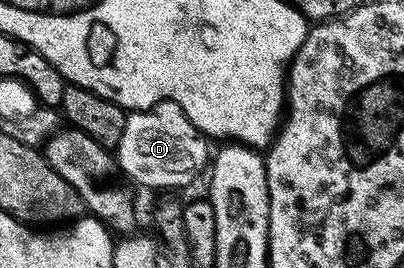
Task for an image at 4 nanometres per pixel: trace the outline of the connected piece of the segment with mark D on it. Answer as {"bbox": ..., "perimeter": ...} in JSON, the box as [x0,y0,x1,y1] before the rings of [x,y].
{"bbox":[114,101,210,189],"perimeter":[[[160,101],[152,109],[128,113],[122,143],[114,150],[120,171],[129,182],[137,181],[148,189],[180,189],[188,185],[200,172],[205,172],[210,161],[209,138],[199,133],[186,119],[182,107],[173,101]]]}

